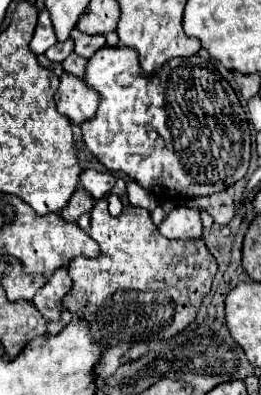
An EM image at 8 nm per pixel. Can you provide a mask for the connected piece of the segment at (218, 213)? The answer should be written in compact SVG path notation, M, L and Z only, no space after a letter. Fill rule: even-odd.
M227 191L215 193L215 195L207 195L207 197L197 197L195 203L199 207L207 209L213 215L215 223L219 223L219 225L231 223L233 217L235 217L235 213L237 213L235 201L233 201L233 197Z

